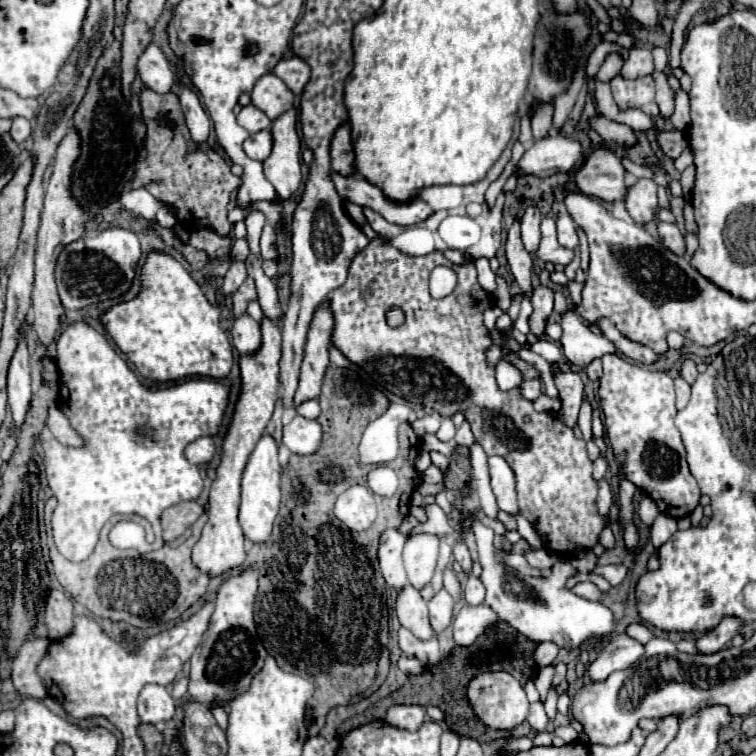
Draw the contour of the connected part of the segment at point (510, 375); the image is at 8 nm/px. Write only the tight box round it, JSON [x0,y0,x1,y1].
[495,360,523,392]

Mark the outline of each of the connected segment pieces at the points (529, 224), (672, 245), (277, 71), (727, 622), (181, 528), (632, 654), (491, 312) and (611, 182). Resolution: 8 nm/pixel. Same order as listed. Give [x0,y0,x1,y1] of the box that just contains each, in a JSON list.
[[521,208,543,252],[657,222,685,256],[273,58,311,96],[695,618,741,654],[161,500,203,542],[589,634,645,682],[483,306,501,332],[575,149,627,202]]

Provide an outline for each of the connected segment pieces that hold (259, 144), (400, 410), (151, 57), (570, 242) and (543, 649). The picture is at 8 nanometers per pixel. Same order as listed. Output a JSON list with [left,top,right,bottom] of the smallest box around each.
[[243,130,273,160],[359,402,415,464],[137,42,173,92],[555,212,579,248],[533,642,559,668]]

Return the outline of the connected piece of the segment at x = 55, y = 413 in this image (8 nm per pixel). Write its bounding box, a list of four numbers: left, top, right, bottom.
[47,408,81,446]

